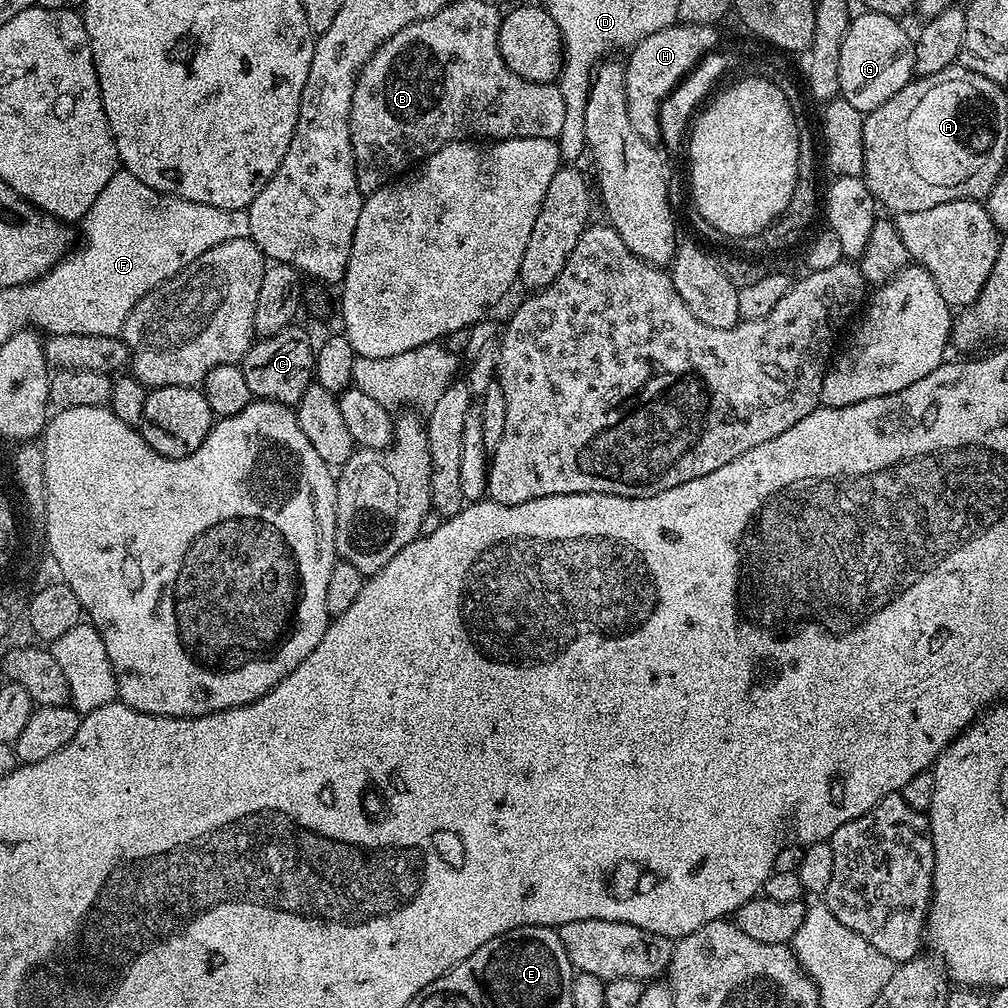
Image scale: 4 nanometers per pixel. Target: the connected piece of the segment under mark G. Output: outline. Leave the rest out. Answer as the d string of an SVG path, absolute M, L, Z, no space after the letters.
M867 10L861 13L857 17L855 15L848 23L846 36L839 50L838 80L841 99L849 102L850 106L854 106L860 113L867 114L870 110L880 106L882 102L886 102L887 98L893 97L902 86L913 79L915 39L910 32L908 34L897 17Z

